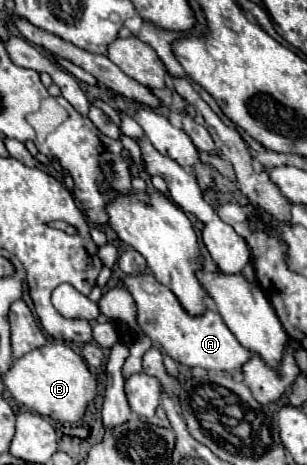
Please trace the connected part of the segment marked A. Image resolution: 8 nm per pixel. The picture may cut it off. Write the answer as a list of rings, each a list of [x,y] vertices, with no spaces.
[[[152,273],[140,275],[126,275],[124,279],[126,289],[132,293],[136,307],[138,307],[138,325],[142,331],[158,343],[168,357],[174,361],[188,365],[188,367],[202,367],[212,371],[226,371],[230,375],[242,375],[242,365],[250,359],[250,351],[242,347],[236,337],[226,329],[222,317],[206,309],[202,315],[190,315],[176,299],[176,295],[160,285]]]

